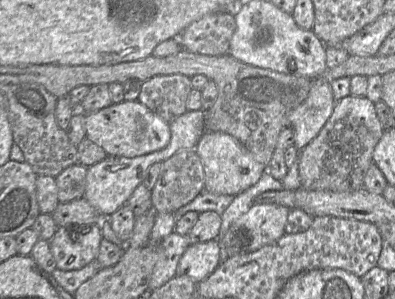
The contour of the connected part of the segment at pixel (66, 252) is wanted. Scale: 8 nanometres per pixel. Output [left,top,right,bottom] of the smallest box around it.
[49,223,102,270]

